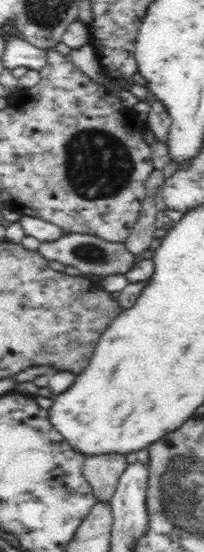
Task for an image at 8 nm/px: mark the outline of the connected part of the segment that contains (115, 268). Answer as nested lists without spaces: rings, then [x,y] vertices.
[[[64,233],[53,242],[41,242],[39,253],[48,261],[57,260],[65,265],[79,269],[82,276],[97,275],[99,278],[110,274],[125,274],[135,264],[134,255],[127,250],[124,243],[109,242],[98,236],[83,233]]]

